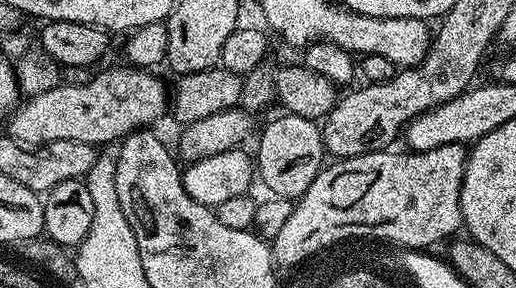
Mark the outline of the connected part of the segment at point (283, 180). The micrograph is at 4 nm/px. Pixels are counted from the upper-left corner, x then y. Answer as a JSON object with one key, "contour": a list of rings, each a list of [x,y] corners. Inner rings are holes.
{"contour":[[[293,113],[279,115],[260,133],[260,146],[254,152],[254,165],[258,177],[264,180],[267,192],[273,197],[299,199],[314,183],[321,169],[325,168],[326,150],[321,126],[310,119],[302,119]]]}

